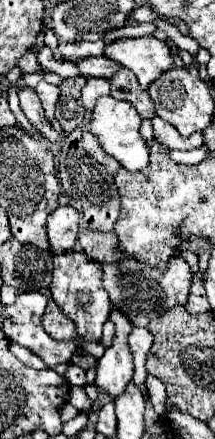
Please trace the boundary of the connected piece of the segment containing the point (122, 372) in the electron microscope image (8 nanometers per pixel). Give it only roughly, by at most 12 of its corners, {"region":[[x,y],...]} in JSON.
{"region":[[114,308],[114,344],[98,360],[94,384],[118,398],[134,374],[126,342],[132,324]]}

